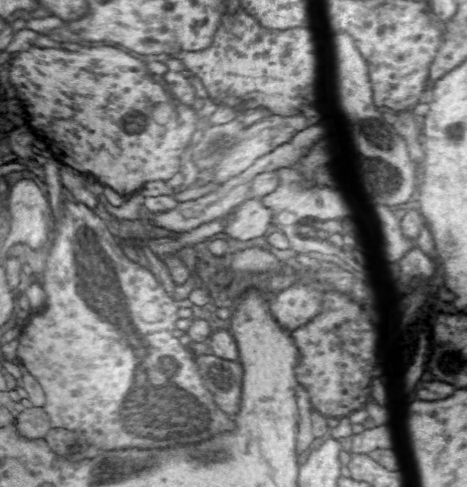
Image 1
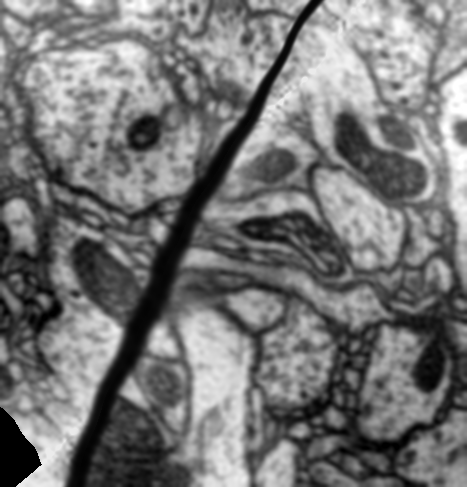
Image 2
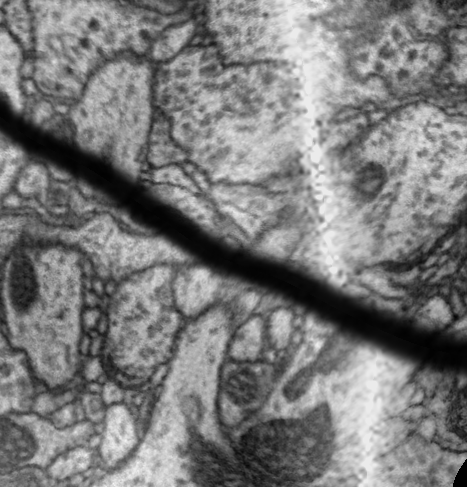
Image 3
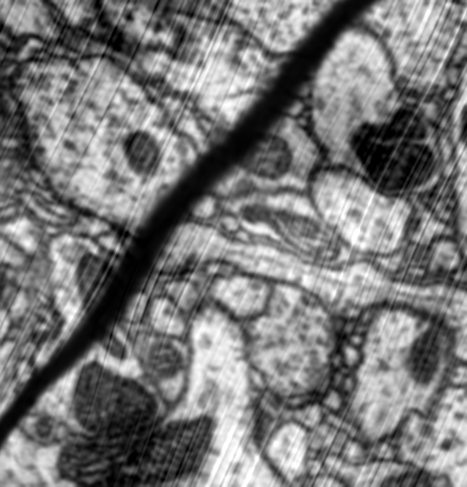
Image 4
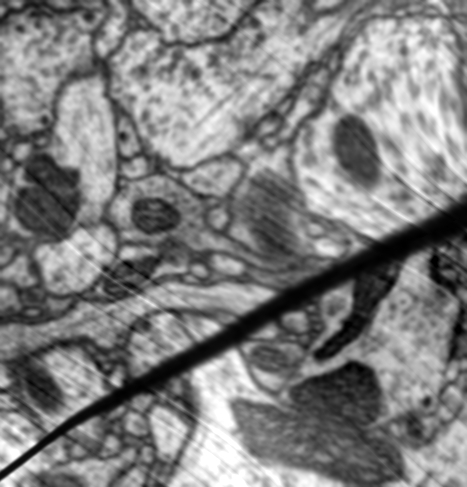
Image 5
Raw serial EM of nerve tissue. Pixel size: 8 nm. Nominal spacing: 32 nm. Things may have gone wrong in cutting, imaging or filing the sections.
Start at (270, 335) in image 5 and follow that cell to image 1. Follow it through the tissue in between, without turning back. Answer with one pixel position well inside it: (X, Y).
(222, 344)

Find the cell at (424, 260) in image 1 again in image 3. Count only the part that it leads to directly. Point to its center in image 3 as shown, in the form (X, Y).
(35, 182)

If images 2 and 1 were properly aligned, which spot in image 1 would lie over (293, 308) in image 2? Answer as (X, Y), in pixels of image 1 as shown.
(326, 306)

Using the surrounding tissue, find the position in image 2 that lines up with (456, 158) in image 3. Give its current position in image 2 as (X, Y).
(65, 87)

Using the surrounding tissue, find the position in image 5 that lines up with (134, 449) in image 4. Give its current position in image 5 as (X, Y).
(316, 434)

